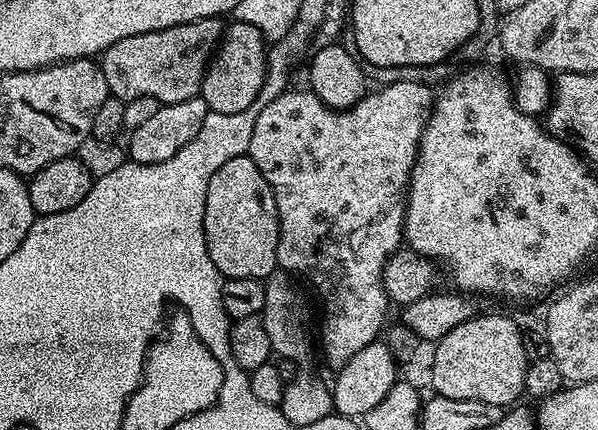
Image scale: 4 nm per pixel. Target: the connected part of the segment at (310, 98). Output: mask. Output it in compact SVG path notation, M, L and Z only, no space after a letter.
M395 81L384 89L368 92L352 109L330 109L316 93L306 88L284 91L277 95L259 109L257 123L253 123L253 139L249 139L249 147L246 156L257 163L257 171L265 175L265 183L273 191L273 199L277 203L277 215L279 216L279 242L277 243L278 268L288 274L296 273L304 277L313 288L319 292L323 300L323 353L332 367L338 367L349 363L357 351L369 347L369 343L380 340L385 326L388 324L387 309L389 302L387 293L383 289L383 268L385 263L404 244L403 236L403 215L407 199L407 184L411 182L411 172L415 166L415 156L419 153L419 140L423 129L427 126L427 114L433 104L433 92L427 85L419 81Z

